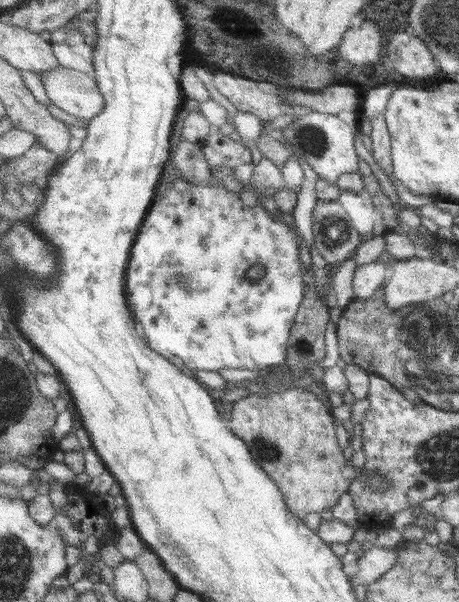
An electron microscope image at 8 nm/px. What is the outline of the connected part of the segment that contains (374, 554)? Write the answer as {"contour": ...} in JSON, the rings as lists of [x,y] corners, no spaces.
{"contour":[[[401,544],[392,549],[386,549],[385,547],[374,546],[365,552],[365,554],[357,560],[357,576],[358,579],[355,582],[351,581],[354,586],[357,584],[371,584],[375,582],[381,575],[387,573],[397,560],[398,552]]]}

